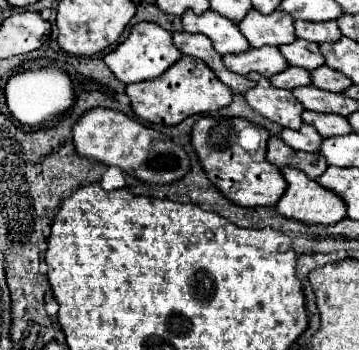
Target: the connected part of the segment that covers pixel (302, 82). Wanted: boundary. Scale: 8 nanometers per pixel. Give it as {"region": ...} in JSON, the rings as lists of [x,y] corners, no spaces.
{"region":[[[287,66],[283,72],[275,74],[269,78],[269,82],[277,88],[297,88],[297,86],[307,86],[309,84],[309,72],[305,68],[297,68],[297,66]]]}

